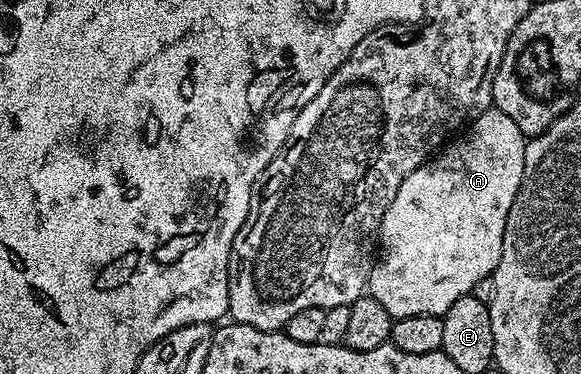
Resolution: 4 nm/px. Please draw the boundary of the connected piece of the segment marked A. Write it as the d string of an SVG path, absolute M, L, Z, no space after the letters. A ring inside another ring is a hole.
M493 107L485 109L465 126L461 135L443 144L426 164L416 167L416 171L400 183L396 199L392 199L388 211L384 211L380 248L370 266L368 282L369 296L376 297L392 319L412 315L441 317L442 297L453 299L473 294L476 283L493 274L500 263L508 211L512 211L512 203L520 191L527 140L527 134L515 129L508 115Z

